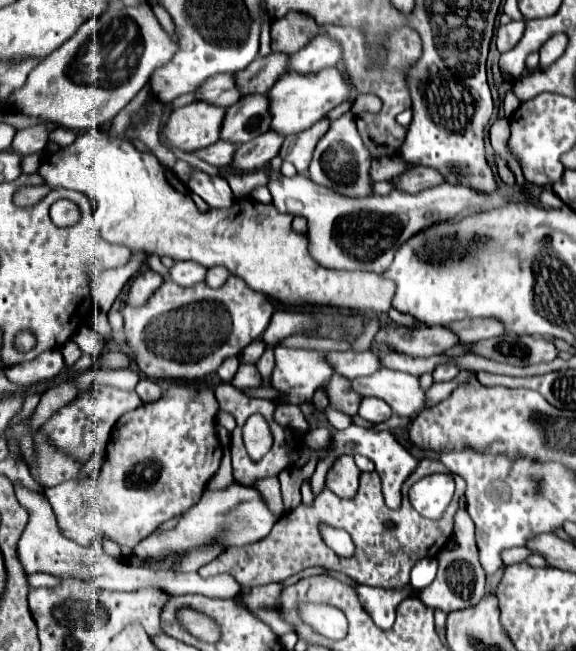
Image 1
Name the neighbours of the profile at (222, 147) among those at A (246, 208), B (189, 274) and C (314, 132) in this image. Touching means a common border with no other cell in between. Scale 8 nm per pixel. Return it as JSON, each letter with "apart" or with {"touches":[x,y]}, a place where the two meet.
{"A":"apart","B":"apart","C":"apart"}

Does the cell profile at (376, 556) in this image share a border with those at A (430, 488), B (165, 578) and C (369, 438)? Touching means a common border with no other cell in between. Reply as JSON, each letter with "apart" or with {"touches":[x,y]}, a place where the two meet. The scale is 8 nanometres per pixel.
{"A":{"touches":[416,510]},"B":{"touches":[221,573]},"C":{"touches":[400,488]}}

